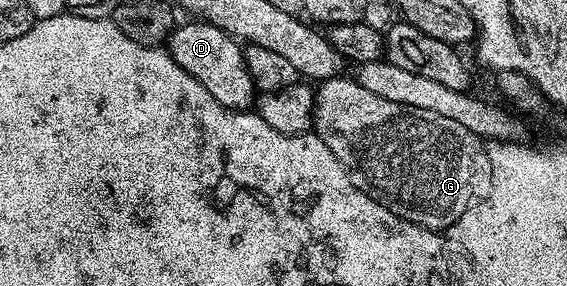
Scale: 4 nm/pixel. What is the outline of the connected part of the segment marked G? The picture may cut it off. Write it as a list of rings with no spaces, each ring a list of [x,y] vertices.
[[[358,79],[325,80],[315,94],[314,131],[329,146],[332,156],[343,163],[351,181],[377,204],[382,204],[392,217],[419,224],[422,228],[442,230],[453,226],[472,204],[491,195],[491,154],[483,137],[465,130],[461,122],[433,114],[433,110],[417,110],[417,106],[401,106],[389,102],[360,86]]]

